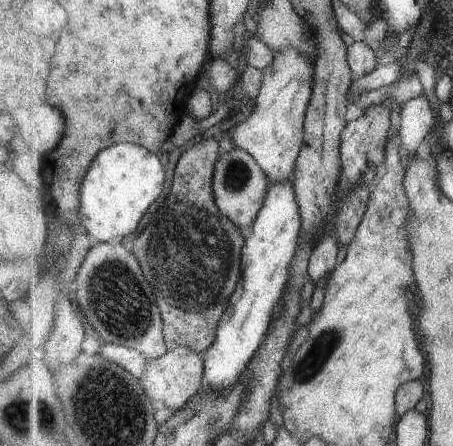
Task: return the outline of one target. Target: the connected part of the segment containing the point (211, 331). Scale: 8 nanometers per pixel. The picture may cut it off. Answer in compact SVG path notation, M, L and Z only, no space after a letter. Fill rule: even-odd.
M206 137L184 151L164 207L158 211L162 221L150 221L134 240L132 251L140 257L144 273L148 271L148 281L164 309L168 348L186 346L205 354L218 337L224 312L243 275L244 235L217 207L213 188L220 156L220 141L206 141Z

